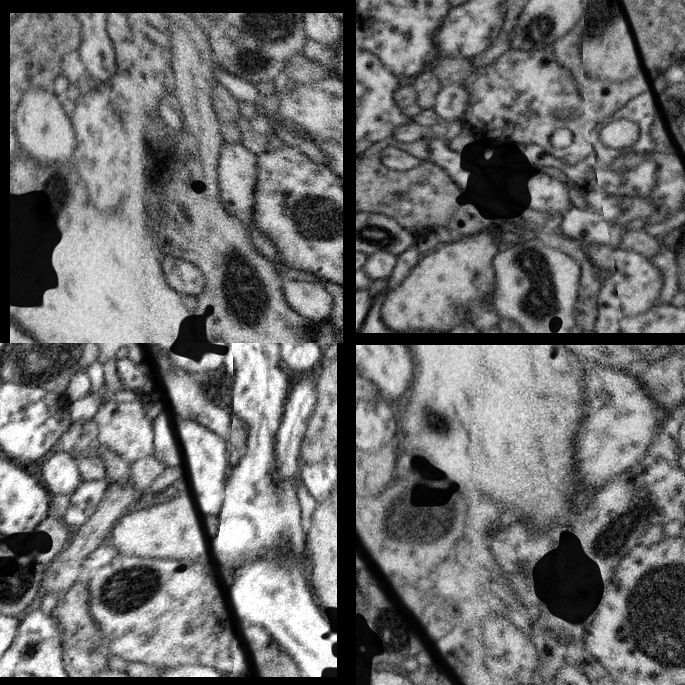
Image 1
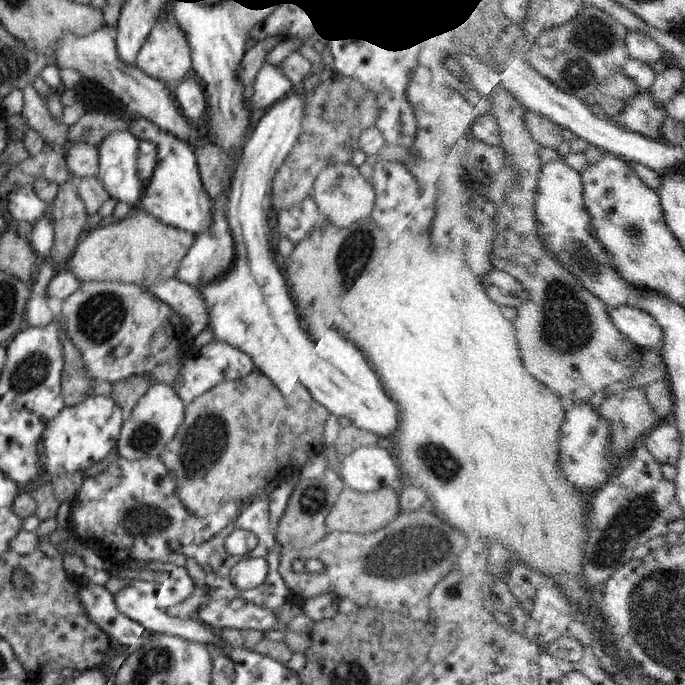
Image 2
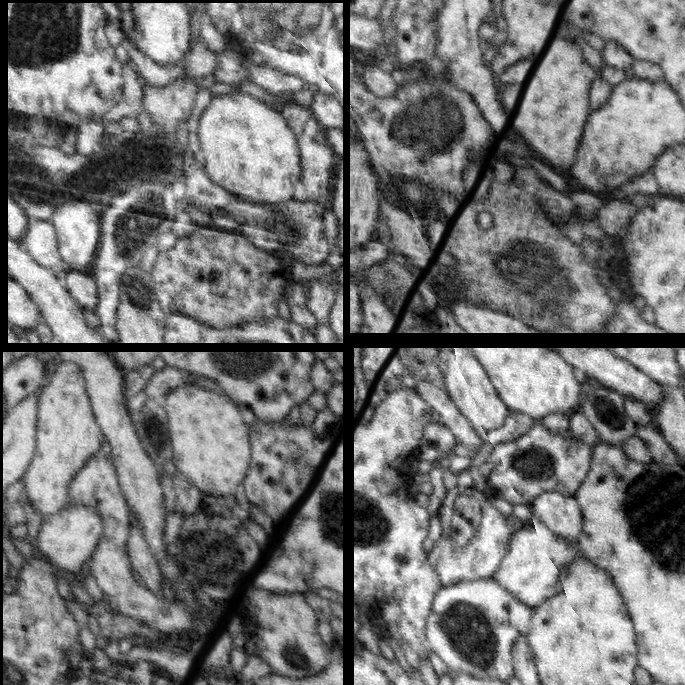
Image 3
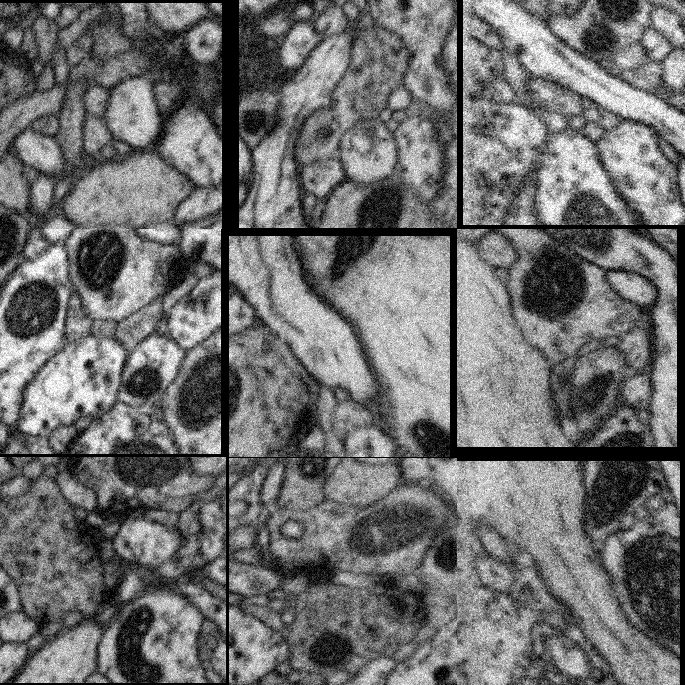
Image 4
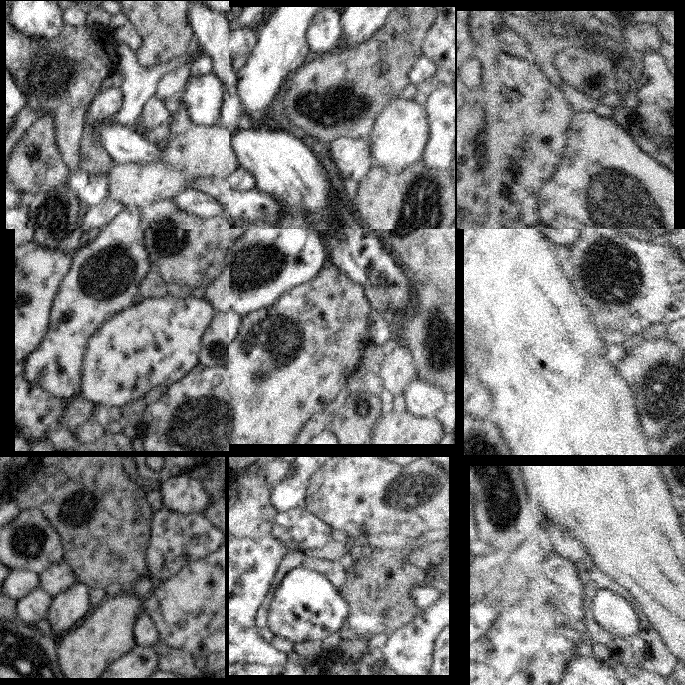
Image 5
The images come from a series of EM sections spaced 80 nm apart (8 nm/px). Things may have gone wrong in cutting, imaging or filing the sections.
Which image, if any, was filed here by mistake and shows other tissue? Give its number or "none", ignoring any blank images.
3

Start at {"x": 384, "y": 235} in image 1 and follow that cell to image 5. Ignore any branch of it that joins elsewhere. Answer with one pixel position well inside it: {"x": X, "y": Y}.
{"x": 31, "y": 544}

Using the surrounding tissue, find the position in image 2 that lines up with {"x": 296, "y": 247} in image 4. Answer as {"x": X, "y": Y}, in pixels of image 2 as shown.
{"x": 295, "y": 294}

